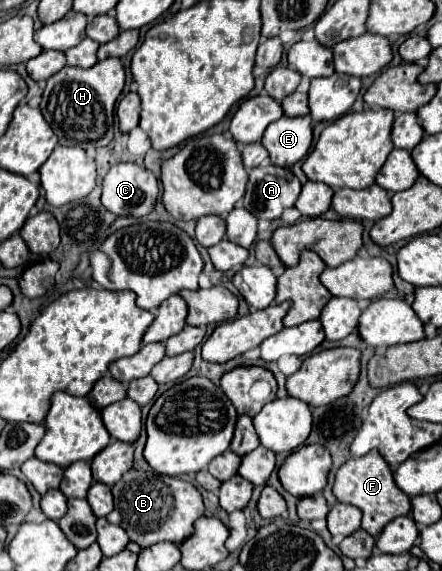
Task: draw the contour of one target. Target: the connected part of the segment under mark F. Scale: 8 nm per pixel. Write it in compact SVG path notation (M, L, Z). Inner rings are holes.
M369 451L365 457L349 459L347 463L343 463L335 475L333 495L337 497L337 501L355 505L363 511L361 529L365 529L373 537L377 537L389 521L401 515L409 515L411 511L411 499L395 485L393 473L379 455L379 451Z

